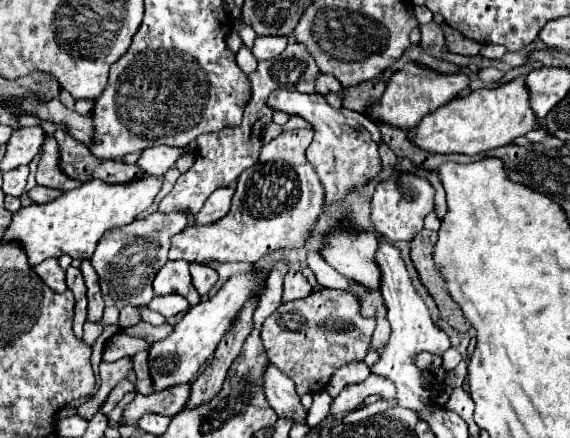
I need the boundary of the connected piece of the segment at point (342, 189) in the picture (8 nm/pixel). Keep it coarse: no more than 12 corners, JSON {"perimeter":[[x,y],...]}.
{"perimeter":[[273,90],[271,110],[305,118],[325,200],[381,172],[365,128],[325,96]]}

